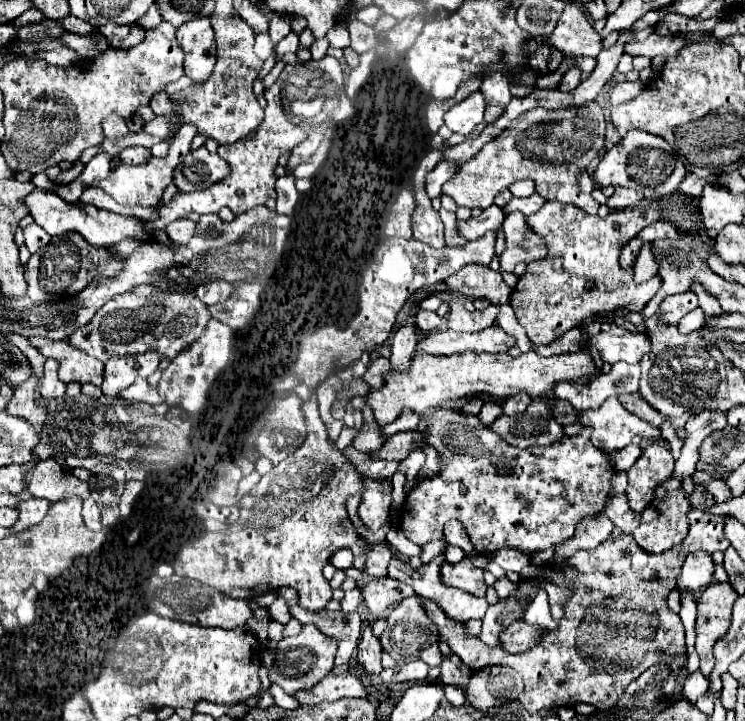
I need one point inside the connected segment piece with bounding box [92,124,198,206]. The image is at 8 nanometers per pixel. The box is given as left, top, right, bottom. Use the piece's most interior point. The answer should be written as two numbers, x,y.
142,184

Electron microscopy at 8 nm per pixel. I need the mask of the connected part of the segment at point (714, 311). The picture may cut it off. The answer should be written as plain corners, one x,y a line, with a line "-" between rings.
696,284
694,288
692,288
696,294
698,294
698,302
700,302
700,308
708,314
708,318
712,318
712,316
720,316
720,314
726,314
724,310
722,310
722,306
718,304
718,300
716,298
712,298
700,284

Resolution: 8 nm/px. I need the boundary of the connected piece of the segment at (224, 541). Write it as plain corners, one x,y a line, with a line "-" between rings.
316,396
302,400
302,412
306,420
306,440
304,444
284,462
280,462
270,474
242,496
240,500
240,518
232,522
224,532
202,532
196,538
190,538
186,546
182,544
176,552
170,566
178,576
194,578
206,586
220,590
220,594
232,598
256,598
278,588
294,588
298,592
298,606
304,610
320,610
332,598
332,588
322,576
324,564
340,548
352,548
354,556
362,552
362,540
356,536
356,528
346,514
346,498
356,494
362,488
362,476
356,468
342,458
342,452
328,442
326,426
318,412

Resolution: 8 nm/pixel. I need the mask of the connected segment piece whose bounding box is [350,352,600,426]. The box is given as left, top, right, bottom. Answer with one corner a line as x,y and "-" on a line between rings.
536,352
520,354
512,358
510,354
452,354
452,356
434,356
434,354
414,354
412,370
408,374
388,372
384,376
384,386
380,390
370,390
366,396
352,398
352,408
362,412
364,406
372,408
374,420
378,426
394,422
404,408
410,408
418,414
430,414
432,410
444,408
444,404
452,404
460,398
472,394
490,394
494,398
508,398
526,390
532,398
554,398
552,384
572,380
578,376
598,376
598,368
594,366
588,352
576,354
560,354
552,358
538,356

